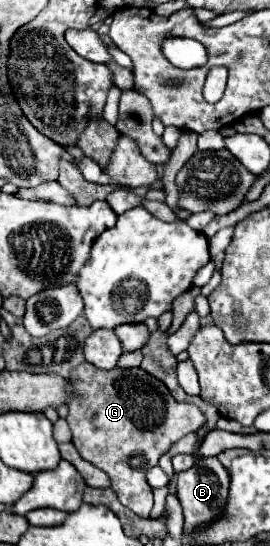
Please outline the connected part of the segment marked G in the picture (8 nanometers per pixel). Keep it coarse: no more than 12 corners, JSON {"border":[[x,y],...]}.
{"border":[[73,368],[67,424],[123,506],[147,470],[203,428],[141,368]]}

